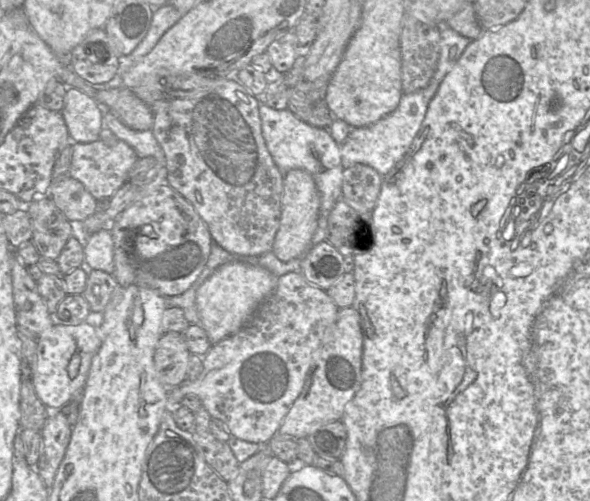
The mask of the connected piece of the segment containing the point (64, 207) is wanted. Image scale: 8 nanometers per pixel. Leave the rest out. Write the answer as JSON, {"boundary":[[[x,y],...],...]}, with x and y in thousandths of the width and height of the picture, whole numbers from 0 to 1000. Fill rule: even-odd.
{"boundary":[[[117,351],[90,357],[81,391],[119,443],[142,441],[164,421],[164,399],[139,365]]]}

